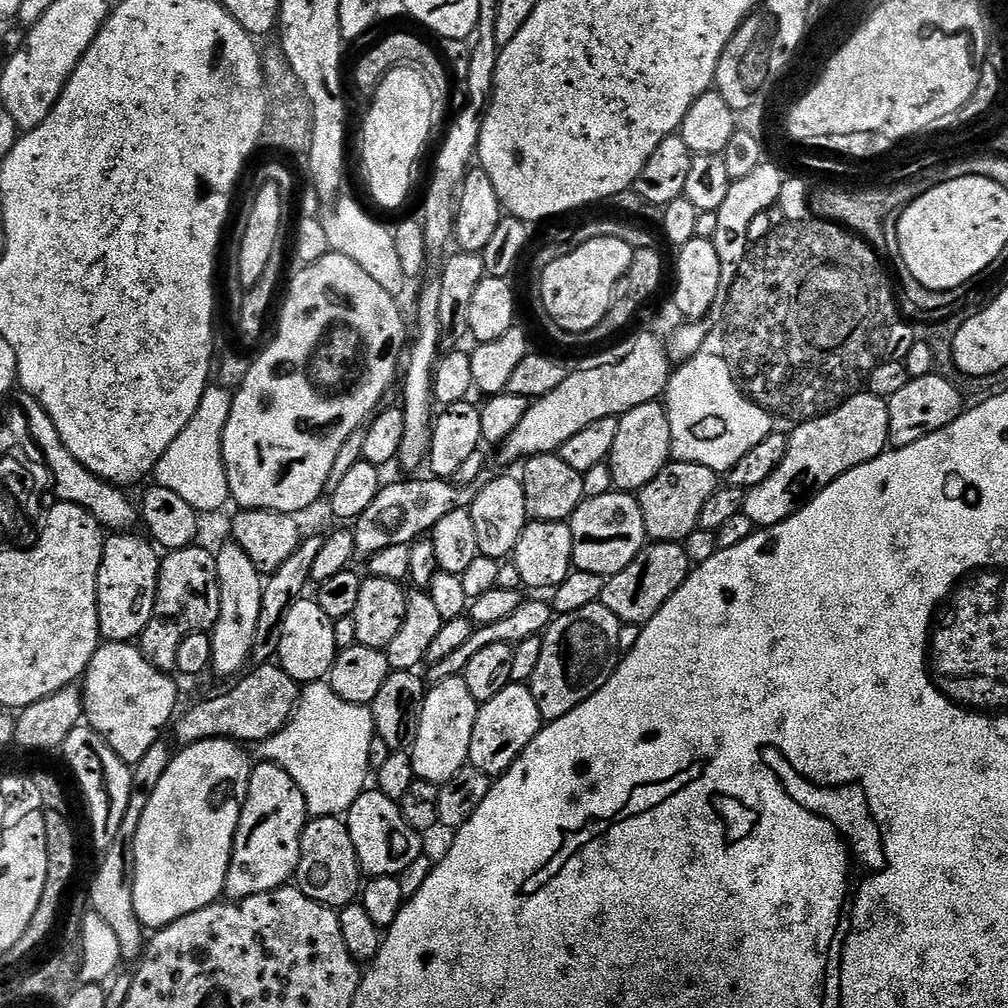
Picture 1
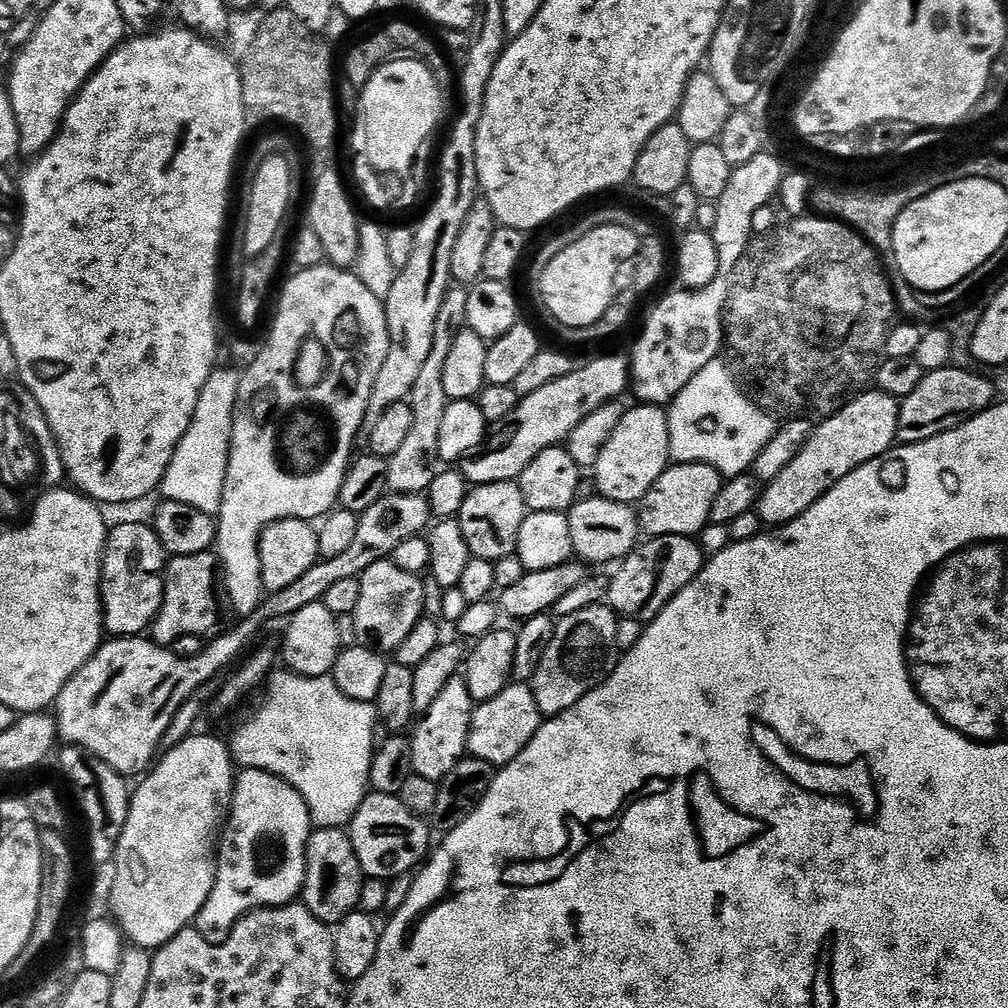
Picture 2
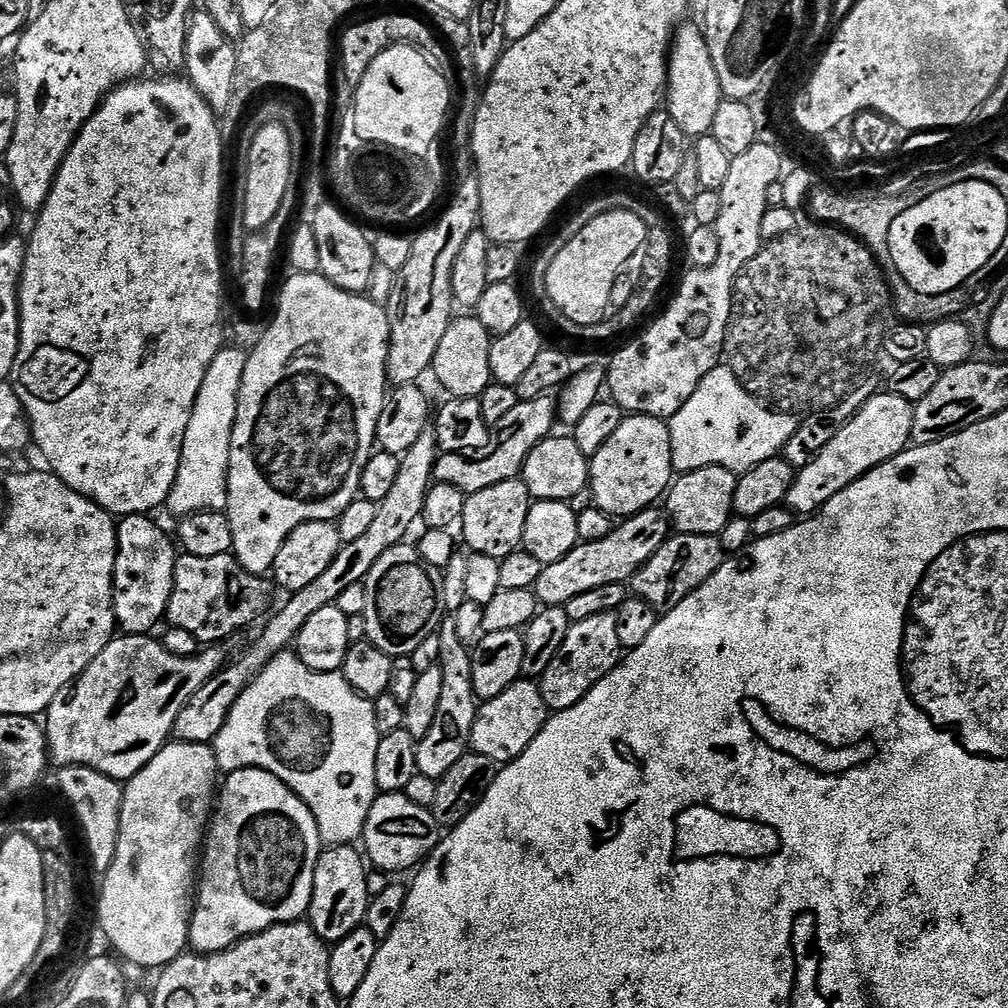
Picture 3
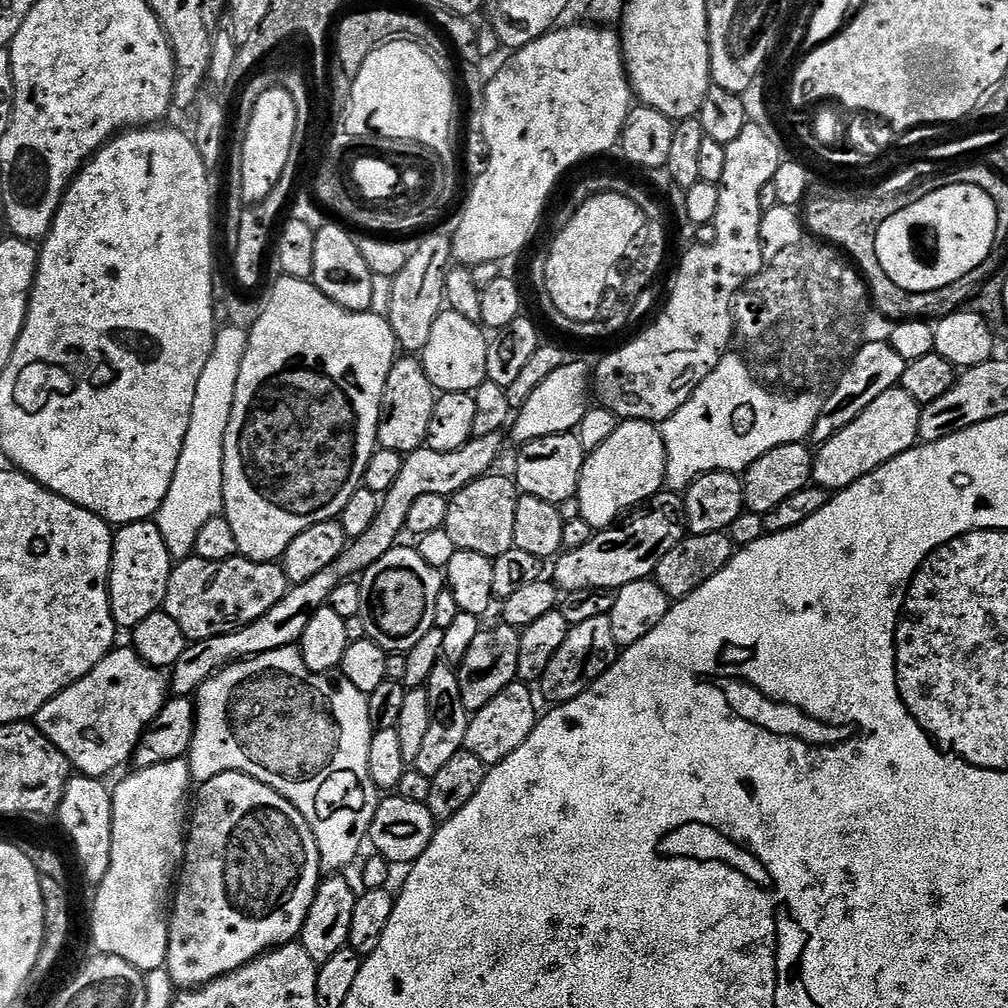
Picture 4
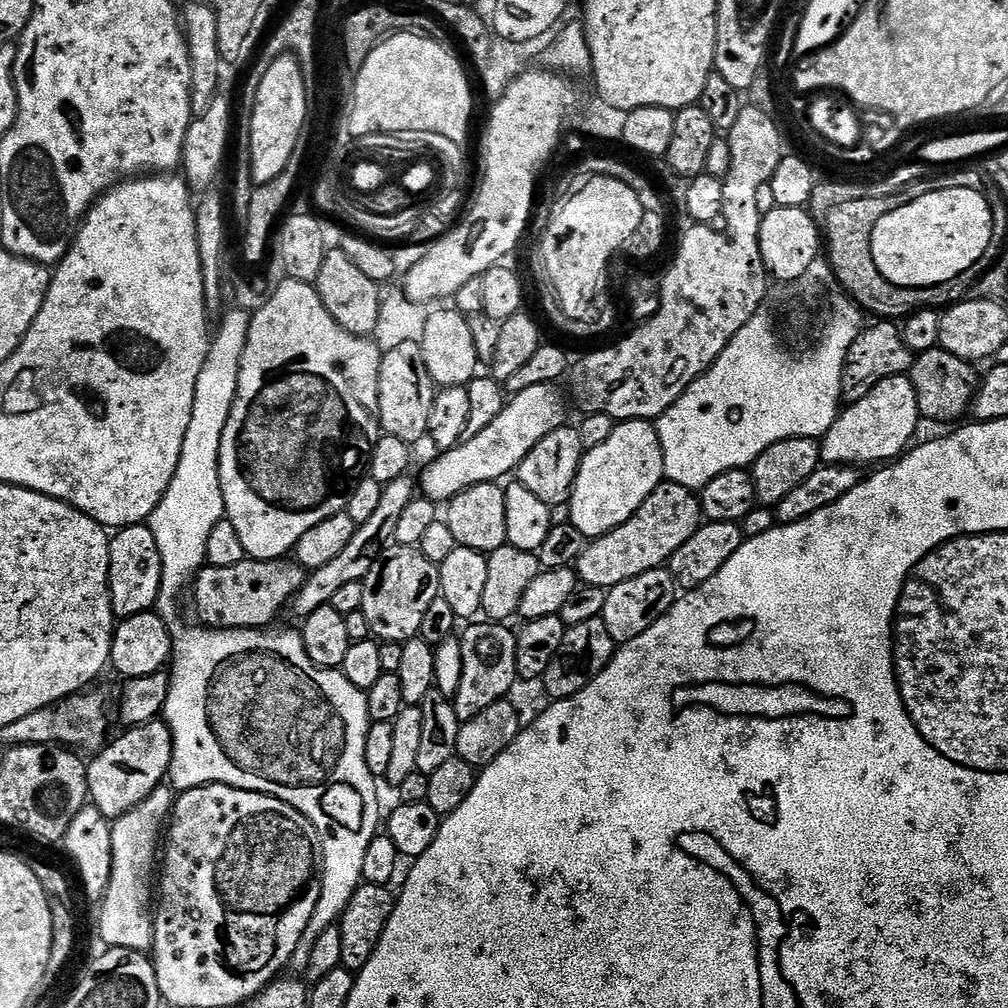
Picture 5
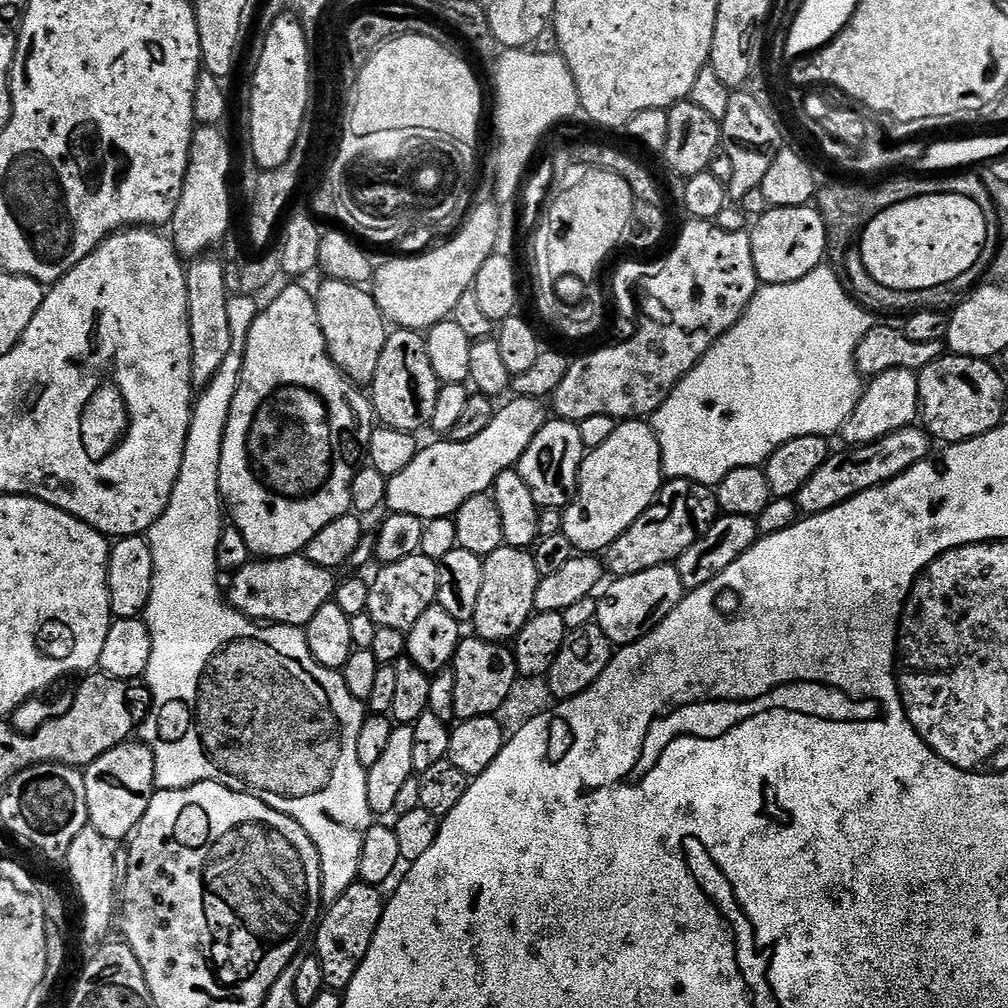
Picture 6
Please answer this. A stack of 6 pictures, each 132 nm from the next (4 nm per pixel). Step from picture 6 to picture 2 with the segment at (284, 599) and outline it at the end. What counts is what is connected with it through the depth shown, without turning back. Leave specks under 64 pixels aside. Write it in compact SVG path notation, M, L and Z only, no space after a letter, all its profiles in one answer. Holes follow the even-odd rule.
M215 551L172 556L166 564L164 602L150 629L151 639L165 646L175 645L184 636L215 638L229 623L230 604L222 583L222 565Z

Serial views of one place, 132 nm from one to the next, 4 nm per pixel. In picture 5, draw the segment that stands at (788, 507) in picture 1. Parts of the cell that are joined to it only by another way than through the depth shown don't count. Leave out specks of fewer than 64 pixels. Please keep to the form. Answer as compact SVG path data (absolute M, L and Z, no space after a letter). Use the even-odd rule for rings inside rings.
M907 375L891 376L880 382L870 394L866 394L866 398L845 407L836 417L830 430L820 440L821 461L824 464L839 464L841 466L865 466L864 464L880 466L885 462L895 461L905 455L909 451L910 445L917 439L917 437L915 438L916 427L919 424L922 424L922 417L911 379Z

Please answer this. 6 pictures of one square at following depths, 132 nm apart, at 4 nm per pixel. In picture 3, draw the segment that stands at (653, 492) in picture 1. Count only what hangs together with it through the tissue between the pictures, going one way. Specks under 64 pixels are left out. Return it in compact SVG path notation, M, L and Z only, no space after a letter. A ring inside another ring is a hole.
M706 466L677 475L666 493L666 511L671 527L677 533L719 536L734 517L732 507L737 479L737 473L722 466Z

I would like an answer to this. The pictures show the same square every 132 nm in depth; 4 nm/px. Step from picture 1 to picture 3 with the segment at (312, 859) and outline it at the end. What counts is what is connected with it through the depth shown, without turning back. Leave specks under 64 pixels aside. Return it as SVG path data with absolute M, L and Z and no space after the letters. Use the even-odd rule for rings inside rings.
M352 846L325 847L320 853L314 870L314 890L306 920L311 924L314 934L329 946L342 942L342 938L364 927L370 899L366 890L369 869L366 867L365 857L359 851L356 853L356 850Z

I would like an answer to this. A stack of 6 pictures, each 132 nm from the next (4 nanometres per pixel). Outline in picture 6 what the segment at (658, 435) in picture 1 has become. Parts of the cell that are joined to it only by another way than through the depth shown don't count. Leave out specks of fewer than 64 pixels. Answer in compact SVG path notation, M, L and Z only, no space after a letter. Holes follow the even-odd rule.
M643 419L617 423L614 434L585 455L575 497L563 509L562 532L577 553L603 553L655 502L665 480L658 438L651 423Z

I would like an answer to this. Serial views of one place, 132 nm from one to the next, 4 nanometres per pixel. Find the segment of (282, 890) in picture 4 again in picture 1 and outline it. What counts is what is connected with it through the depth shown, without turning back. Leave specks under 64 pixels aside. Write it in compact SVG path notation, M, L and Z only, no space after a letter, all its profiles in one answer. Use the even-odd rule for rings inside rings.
M257 763L252 770L242 814L238 818L224 896L229 901L245 900L254 894L285 887L295 877L300 864L300 839L309 819L304 795L294 778L274 763Z

